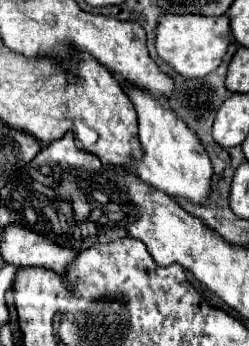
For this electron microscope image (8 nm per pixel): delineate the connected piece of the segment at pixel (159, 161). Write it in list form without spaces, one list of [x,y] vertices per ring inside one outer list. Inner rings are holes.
[[[126,86],[126,94],[136,106],[140,118],[140,142],[144,148],[144,158],[136,162],[136,174],[170,198],[186,198],[192,204],[204,206],[212,196],[212,164],[198,136],[176,118],[172,110],[162,108],[150,94],[134,86]]]

